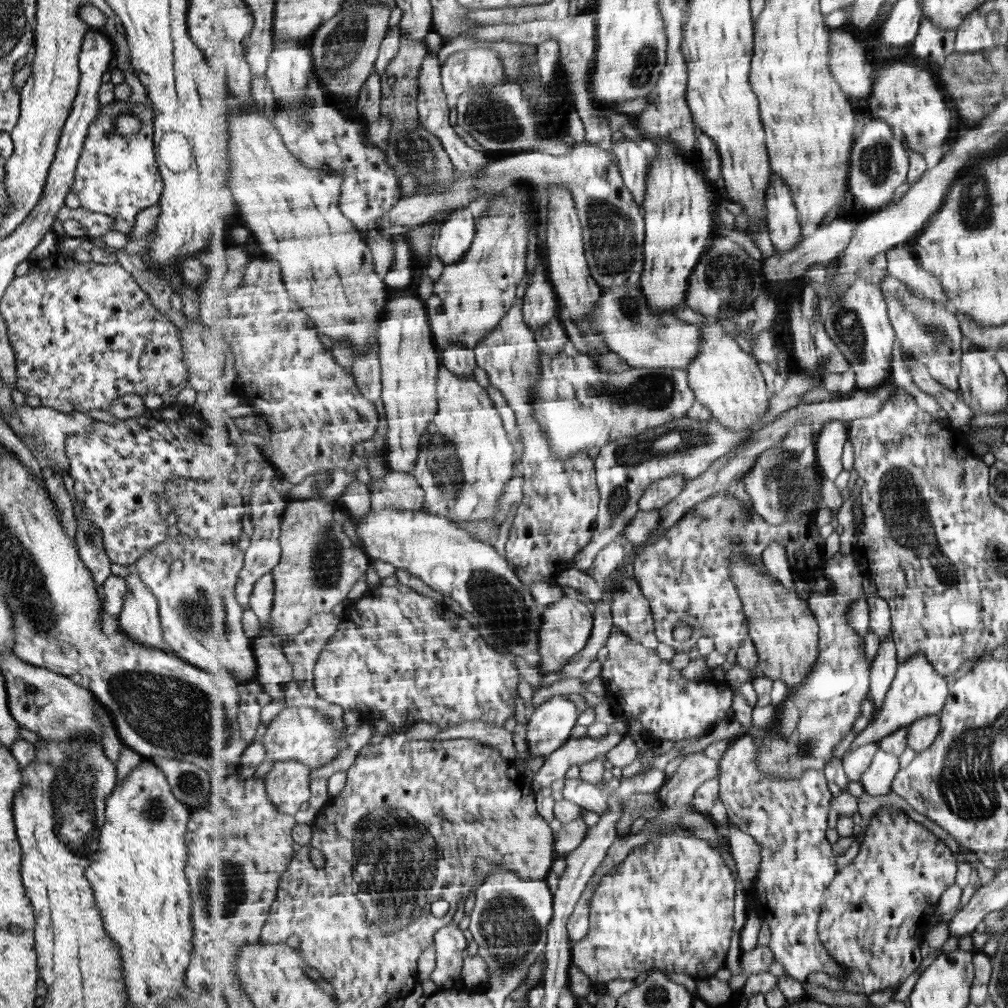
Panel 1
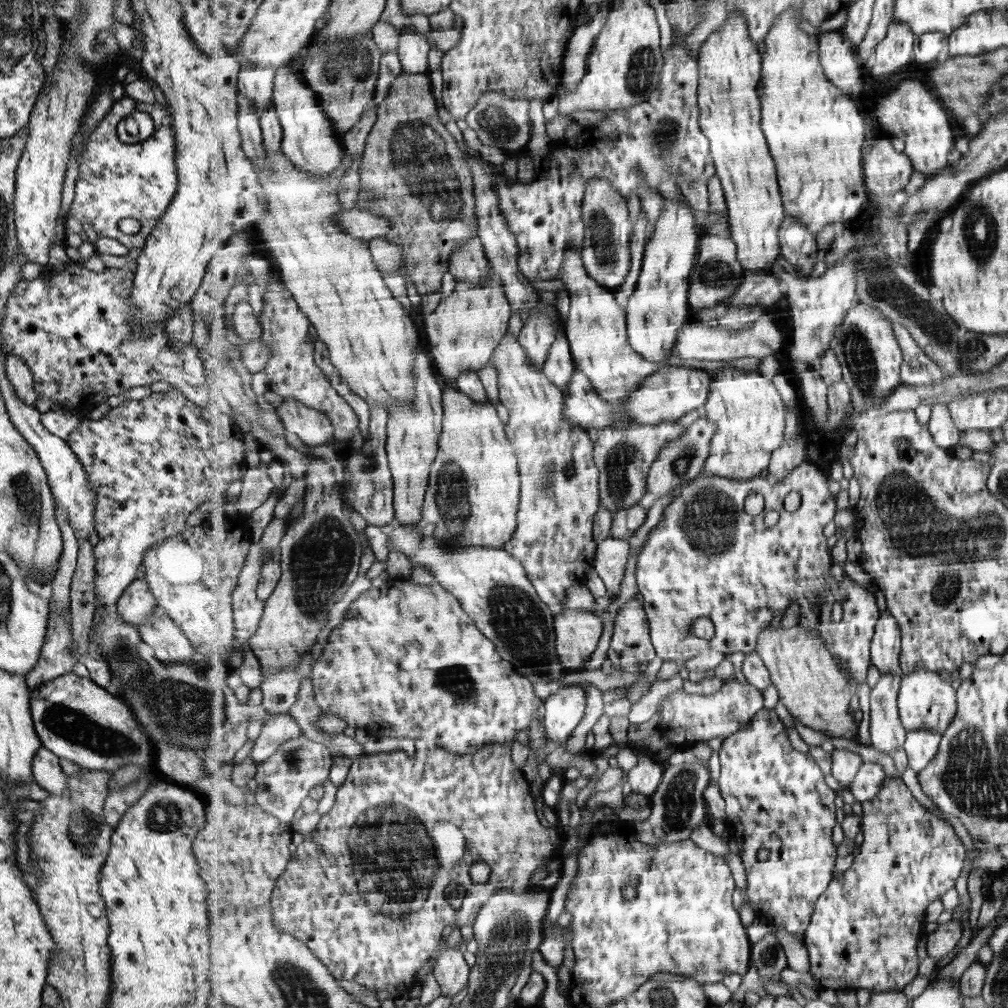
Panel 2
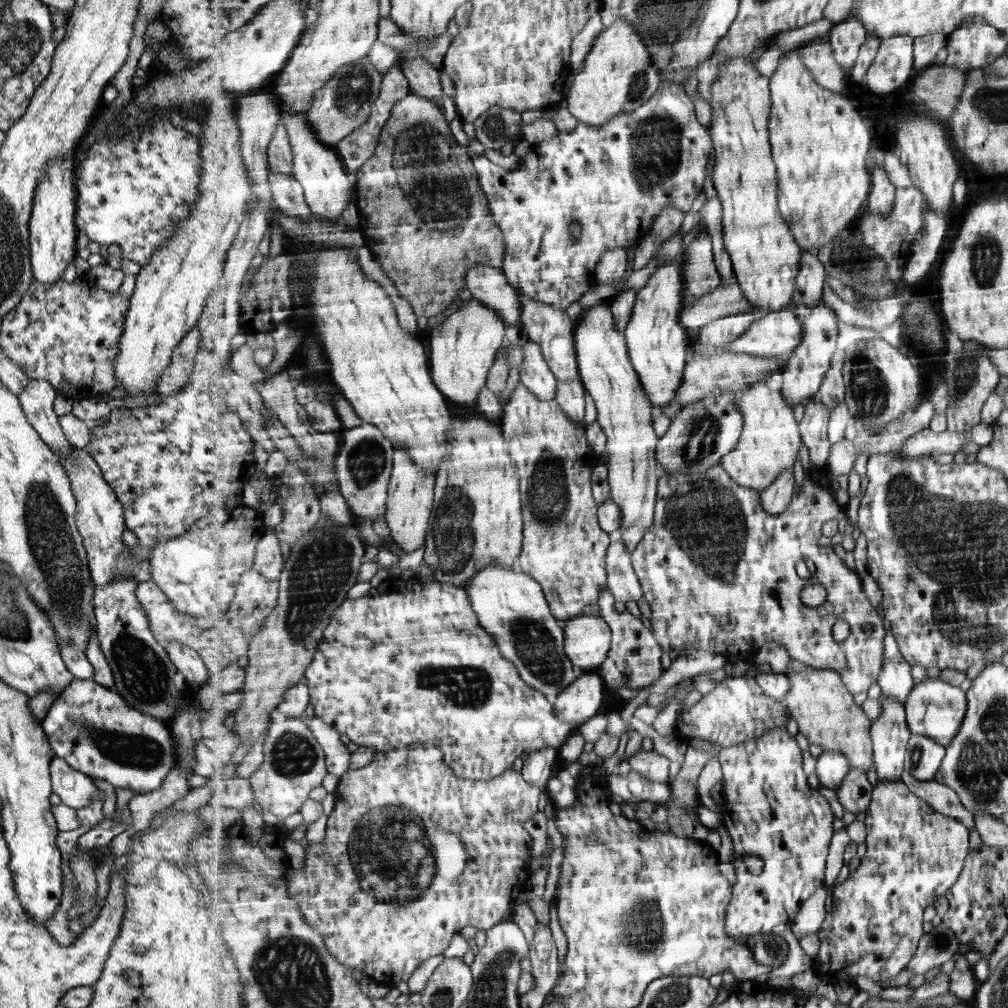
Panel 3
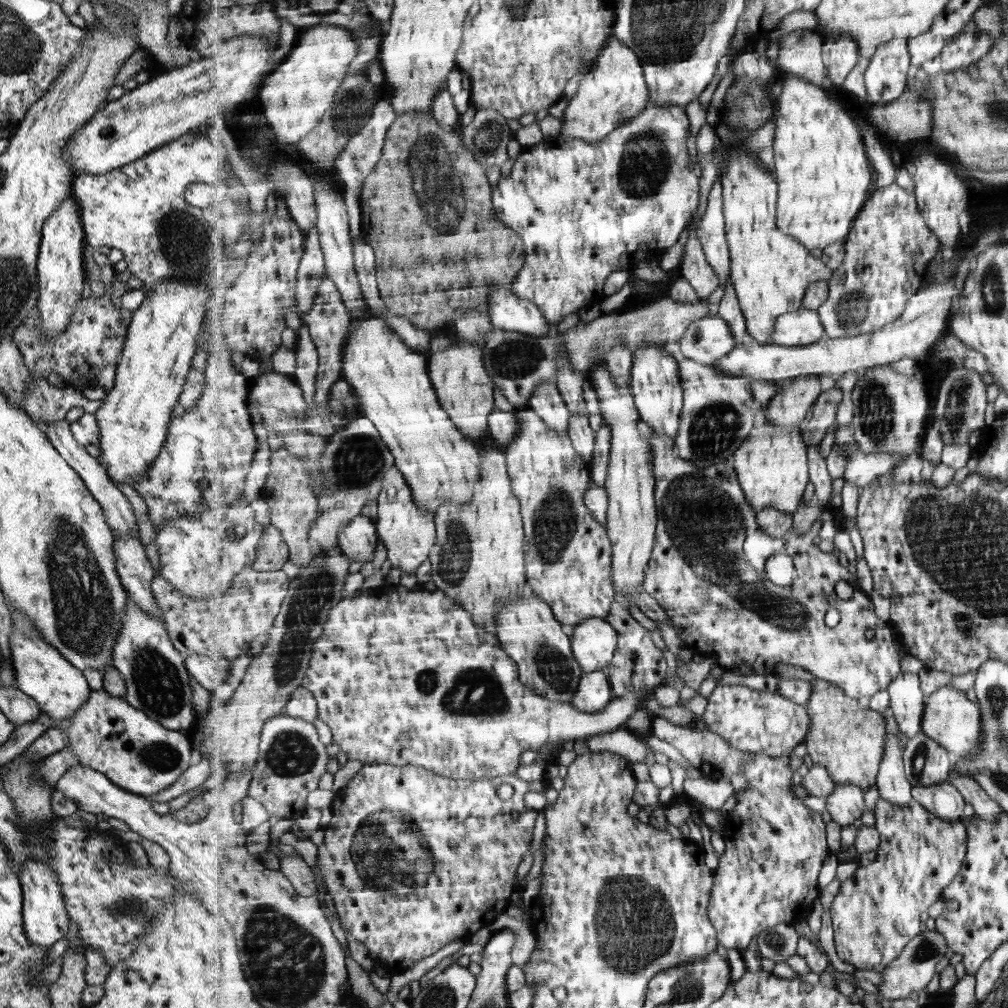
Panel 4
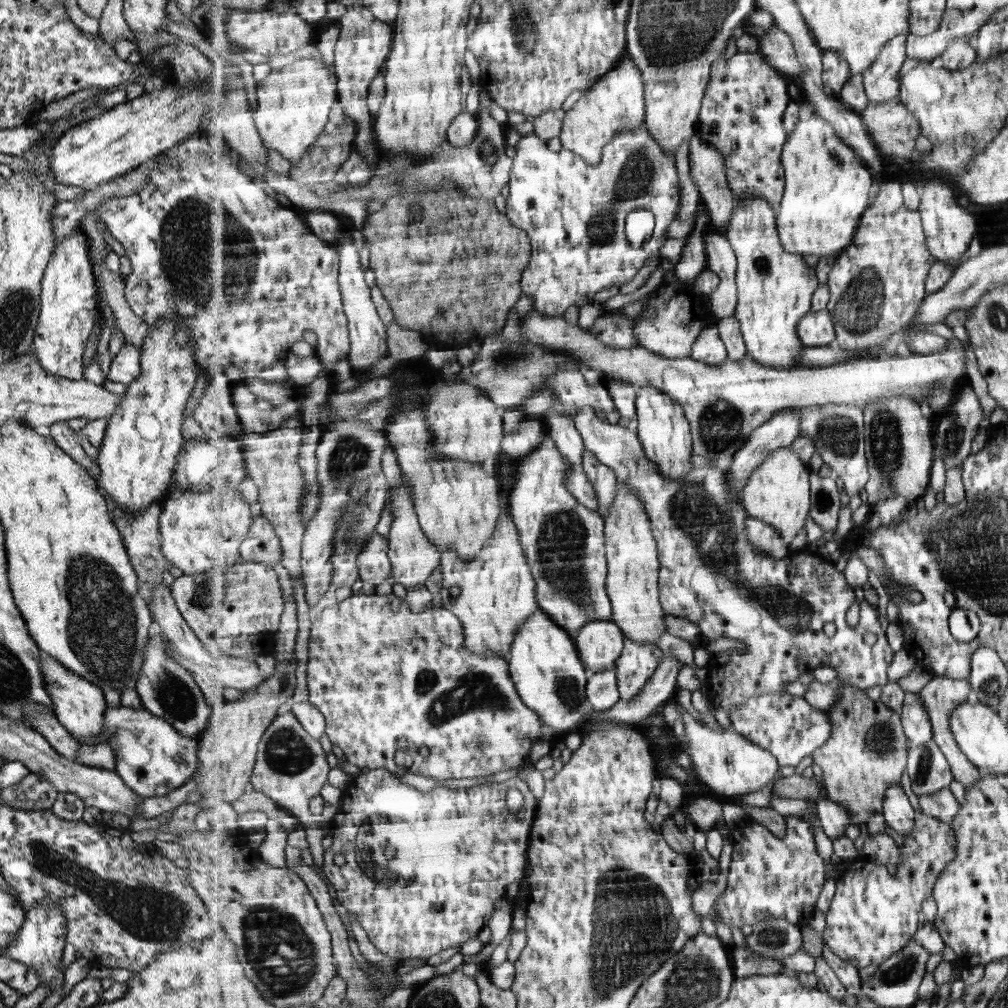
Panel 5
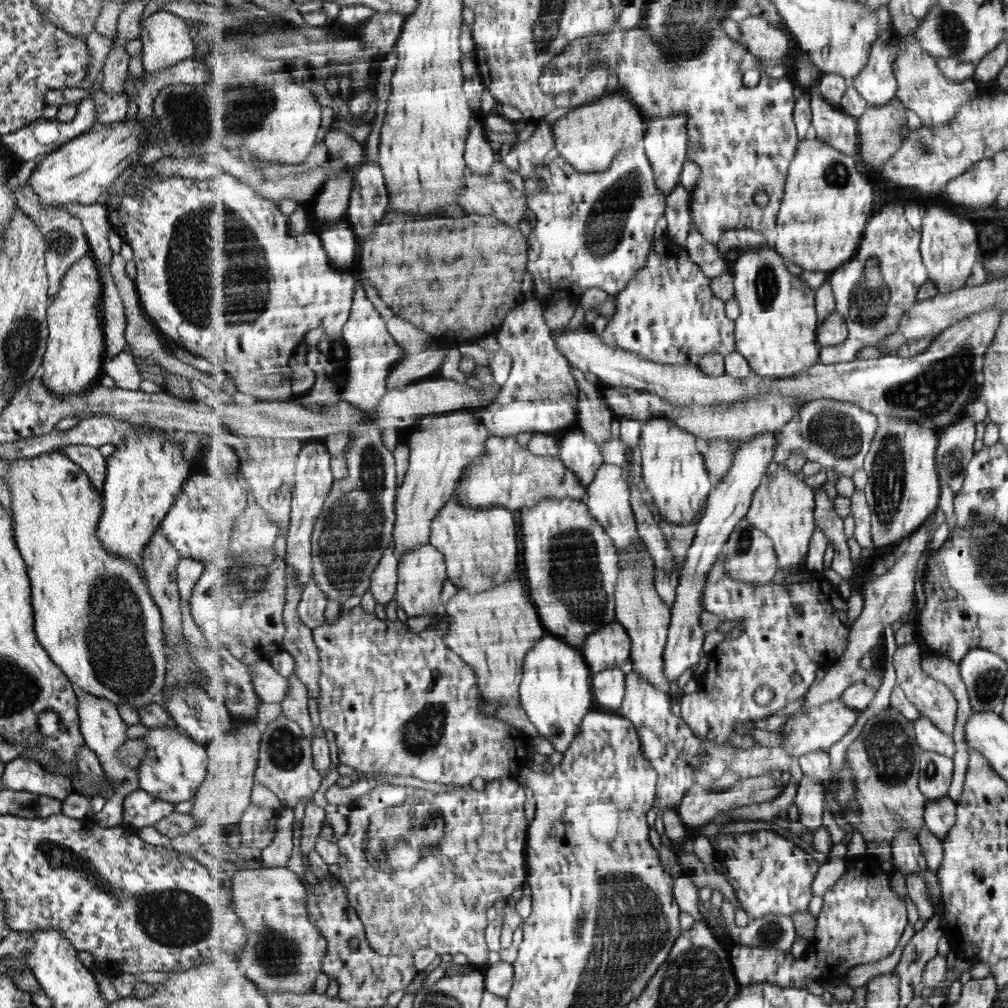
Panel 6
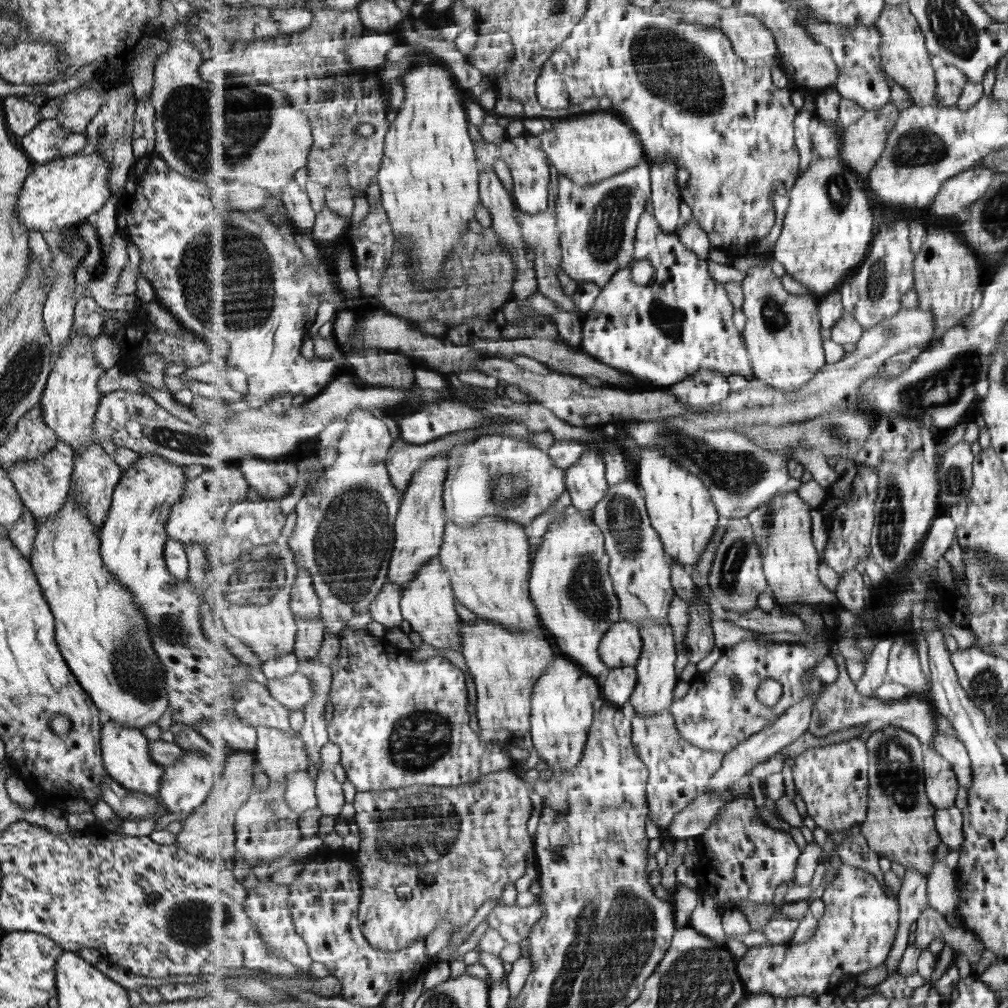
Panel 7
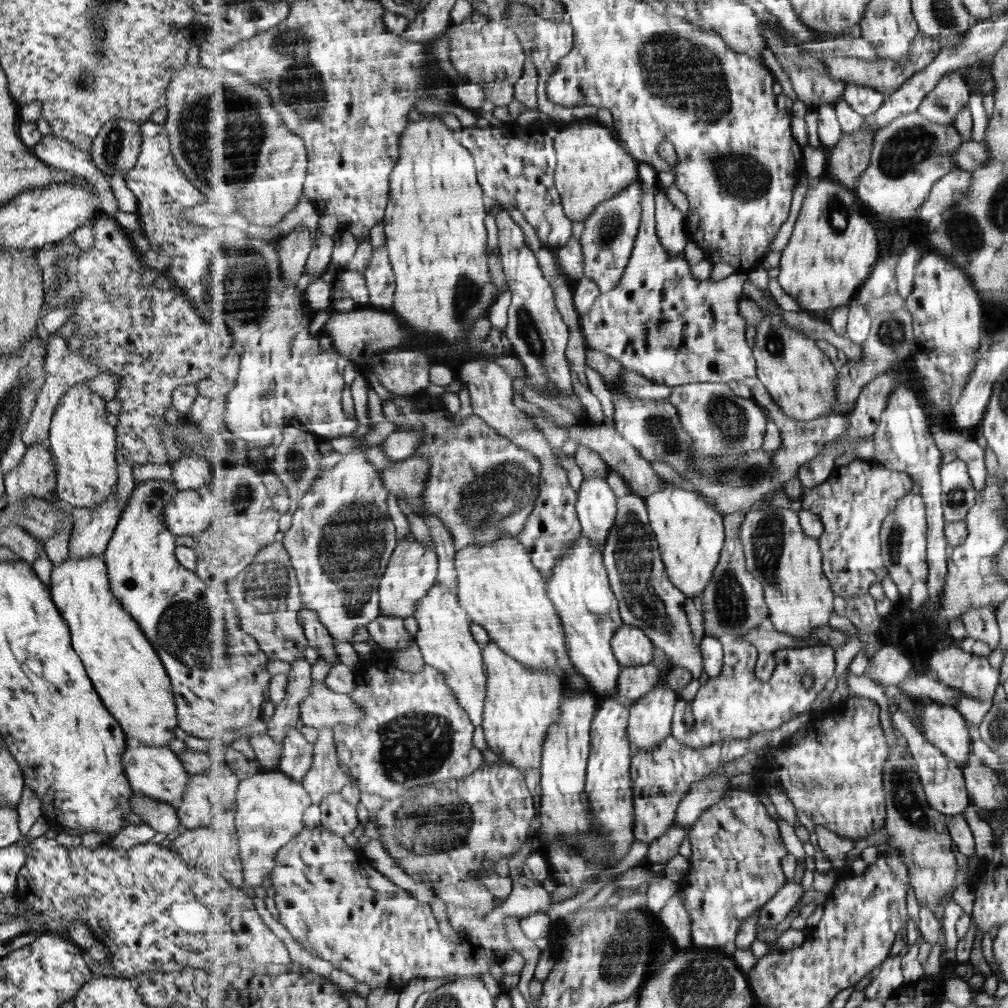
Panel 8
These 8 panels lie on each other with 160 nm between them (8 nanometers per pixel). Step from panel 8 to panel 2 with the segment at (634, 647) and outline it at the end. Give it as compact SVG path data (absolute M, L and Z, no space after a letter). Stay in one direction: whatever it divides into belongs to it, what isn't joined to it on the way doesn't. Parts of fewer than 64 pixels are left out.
M563 609L556 618L556 649L560 661L567 670L581 669L585 662L591 660L591 654L597 650L603 636L603 620L587 609Z

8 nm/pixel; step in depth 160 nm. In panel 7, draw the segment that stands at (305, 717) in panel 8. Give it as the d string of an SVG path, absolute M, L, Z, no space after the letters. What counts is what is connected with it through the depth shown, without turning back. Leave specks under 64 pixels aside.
M300 671L285 678L269 679L266 686L273 698L291 711L304 712L306 704L316 695L312 680Z

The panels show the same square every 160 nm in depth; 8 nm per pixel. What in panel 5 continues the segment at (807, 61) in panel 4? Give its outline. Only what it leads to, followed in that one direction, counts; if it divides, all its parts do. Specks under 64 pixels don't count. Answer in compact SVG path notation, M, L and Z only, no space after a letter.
M773 23L767 30L768 33L758 40L761 54L766 57L768 64L778 69L782 74L802 75L804 67L801 66L801 62L797 58L797 51L791 35L786 30L779 28L776 23Z

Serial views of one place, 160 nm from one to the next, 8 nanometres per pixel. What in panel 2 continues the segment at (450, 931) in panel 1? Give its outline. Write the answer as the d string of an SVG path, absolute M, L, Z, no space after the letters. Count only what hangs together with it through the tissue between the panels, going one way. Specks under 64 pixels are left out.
M448 948L441 953L433 968L433 974L441 988L441 996L455 996L465 986L469 986L471 971L465 956L458 949Z

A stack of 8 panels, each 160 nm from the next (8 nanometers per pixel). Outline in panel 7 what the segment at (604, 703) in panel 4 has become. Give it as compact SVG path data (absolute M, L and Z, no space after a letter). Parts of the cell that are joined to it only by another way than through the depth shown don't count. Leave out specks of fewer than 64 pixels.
M635 667L610 669L600 683L603 697L617 706L623 706L625 702L630 702L639 684L637 669Z

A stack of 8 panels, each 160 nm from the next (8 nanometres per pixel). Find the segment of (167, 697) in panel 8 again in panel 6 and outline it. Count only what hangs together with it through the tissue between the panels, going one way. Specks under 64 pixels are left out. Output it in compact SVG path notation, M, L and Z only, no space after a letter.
M60 450L46 452L31 458L10 459L4 483L10 494L13 541L19 551L19 556L23 559L23 564L26 566L27 578L29 579L30 601L34 618L33 632L37 642L41 645L41 648L45 649L53 664L56 664L63 671L66 679L75 688L87 694L107 699L115 706L125 703L137 710L137 707L149 704L152 702L153 696L159 694L165 685L164 664L166 656L164 655L165 648L160 612L149 596L136 566L121 555L114 555L103 549L101 543L97 540L96 530L102 511L102 497L91 486L87 475L81 468L71 462Z

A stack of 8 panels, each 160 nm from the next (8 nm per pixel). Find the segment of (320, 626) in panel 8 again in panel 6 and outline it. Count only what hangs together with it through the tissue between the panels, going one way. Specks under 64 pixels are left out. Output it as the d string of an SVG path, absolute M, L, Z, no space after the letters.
M307 440L302 445L296 464L296 485L294 486L292 498L292 521L287 532L285 559L288 564L292 564L296 568L301 592L306 589L306 584L313 578L312 537L316 522L323 512L325 501L329 496L329 492L331 492L331 486L333 486L331 457L332 454L323 441Z

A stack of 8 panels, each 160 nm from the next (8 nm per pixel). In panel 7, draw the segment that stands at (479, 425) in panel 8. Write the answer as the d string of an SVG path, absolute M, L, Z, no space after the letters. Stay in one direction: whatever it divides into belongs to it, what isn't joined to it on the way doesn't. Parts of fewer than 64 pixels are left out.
M481 435L449 451L450 467L445 481L444 507L447 519L474 526L486 516L511 519L526 527L547 512L568 490L566 469L559 468L548 451L509 435Z

